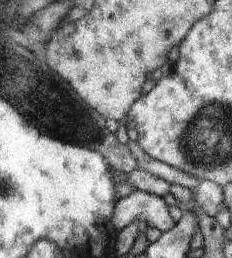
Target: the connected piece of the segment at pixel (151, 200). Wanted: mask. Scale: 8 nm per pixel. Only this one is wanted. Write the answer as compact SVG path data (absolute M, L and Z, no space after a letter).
M136 189L117 202L113 223L116 231L119 232L138 219L142 227L153 226L161 232L170 230L176 224L170 217L168 206L162 197Z

